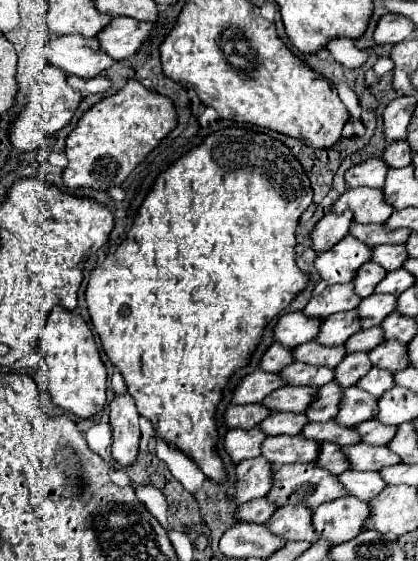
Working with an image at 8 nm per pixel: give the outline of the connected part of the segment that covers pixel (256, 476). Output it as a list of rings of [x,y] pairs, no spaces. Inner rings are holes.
[[[263,457],[245,459],[237,465],[237,485],[235,485],[235,503],[247,503],[259,497],[265,497],[273,485],[273,465]]]

